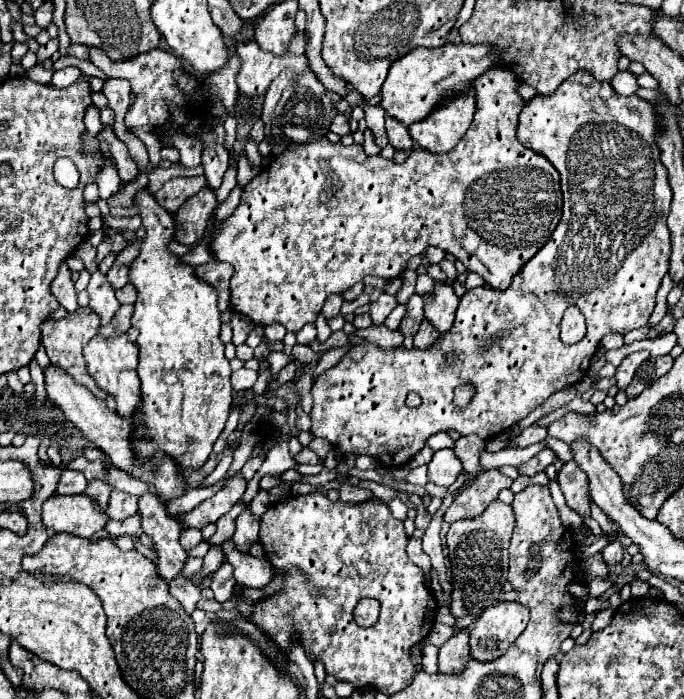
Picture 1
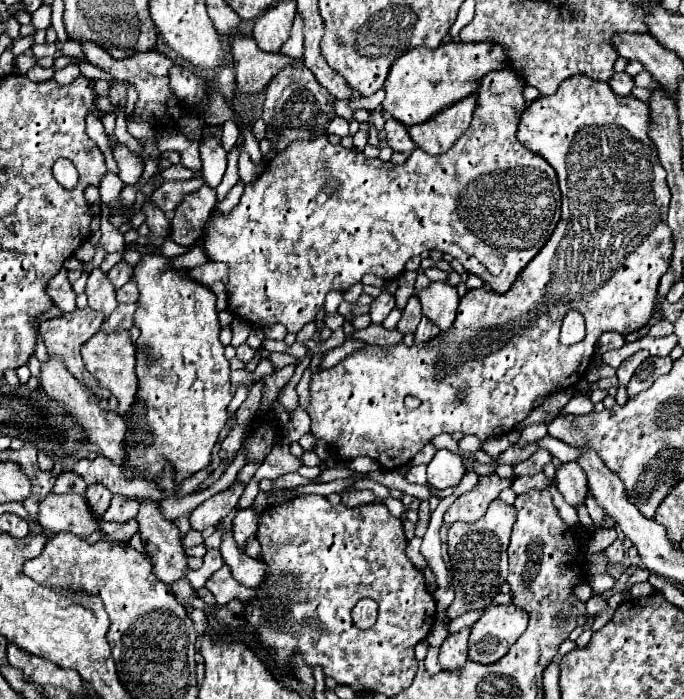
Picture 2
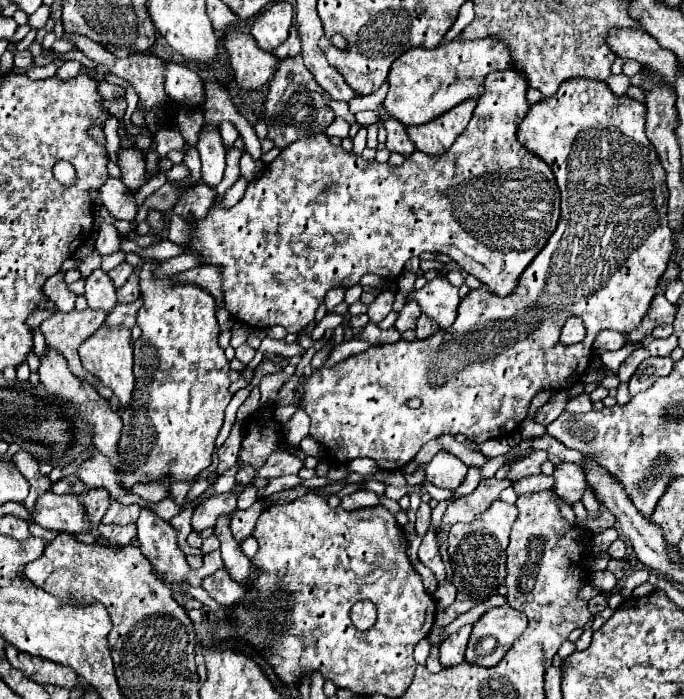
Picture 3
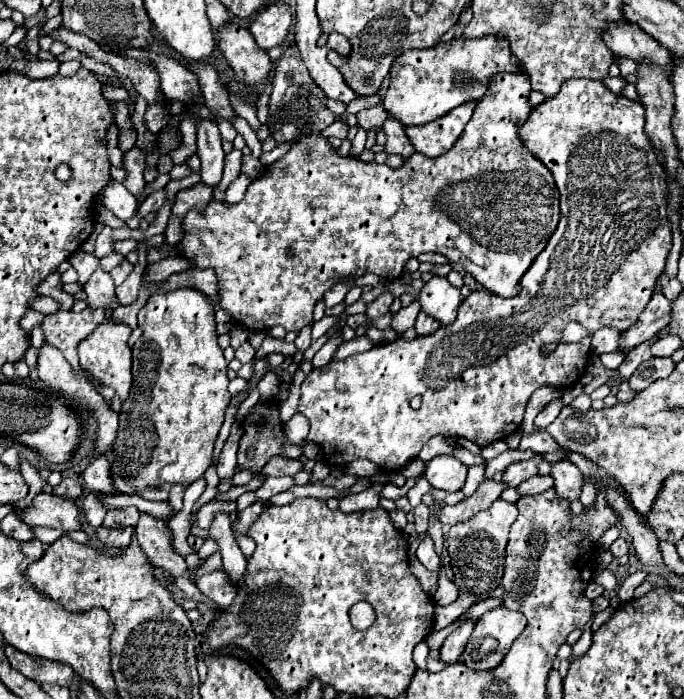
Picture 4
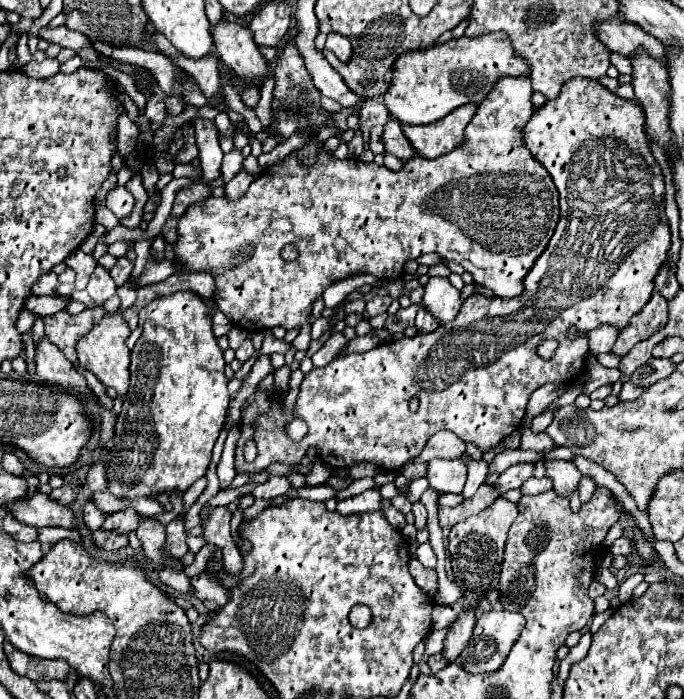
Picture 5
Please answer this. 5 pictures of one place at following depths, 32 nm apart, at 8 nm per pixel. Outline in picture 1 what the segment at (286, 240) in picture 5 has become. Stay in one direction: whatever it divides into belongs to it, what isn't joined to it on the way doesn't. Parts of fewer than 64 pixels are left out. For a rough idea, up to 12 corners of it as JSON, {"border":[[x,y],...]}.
{"border":[[504,68],[446,154],[322,136],[210,230],[232,310],[298,332],[428,246],[492,288],[560,176]]}

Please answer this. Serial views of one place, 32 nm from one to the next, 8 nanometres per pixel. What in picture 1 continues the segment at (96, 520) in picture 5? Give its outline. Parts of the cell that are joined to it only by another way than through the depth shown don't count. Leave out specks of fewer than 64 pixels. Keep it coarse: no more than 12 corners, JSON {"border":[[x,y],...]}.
{"border":[[92,480],[84,492],[100,508],[108,506],[110,488]]}

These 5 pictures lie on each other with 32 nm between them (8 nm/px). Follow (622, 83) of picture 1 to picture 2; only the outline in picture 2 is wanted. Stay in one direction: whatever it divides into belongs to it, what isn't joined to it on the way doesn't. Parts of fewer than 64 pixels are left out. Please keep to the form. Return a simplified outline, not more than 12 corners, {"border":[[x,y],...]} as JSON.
{"border":[[614,74],[608,84],[618,96],[634,88],[632,76]]}

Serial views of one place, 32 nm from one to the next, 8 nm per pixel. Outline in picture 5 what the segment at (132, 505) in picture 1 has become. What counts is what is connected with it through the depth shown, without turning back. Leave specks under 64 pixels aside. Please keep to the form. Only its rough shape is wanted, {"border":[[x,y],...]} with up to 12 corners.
{"border":[[136,510],[112,514],[102,530],[132,532],[138,528]]}

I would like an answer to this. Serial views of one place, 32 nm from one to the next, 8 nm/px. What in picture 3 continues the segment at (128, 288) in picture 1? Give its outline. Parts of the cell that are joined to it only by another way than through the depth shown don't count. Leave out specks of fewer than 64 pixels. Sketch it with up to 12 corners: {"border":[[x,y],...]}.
{"border":[[140,264],[134,276],[120,286],[118,302],[128,304],[140,296]]}

